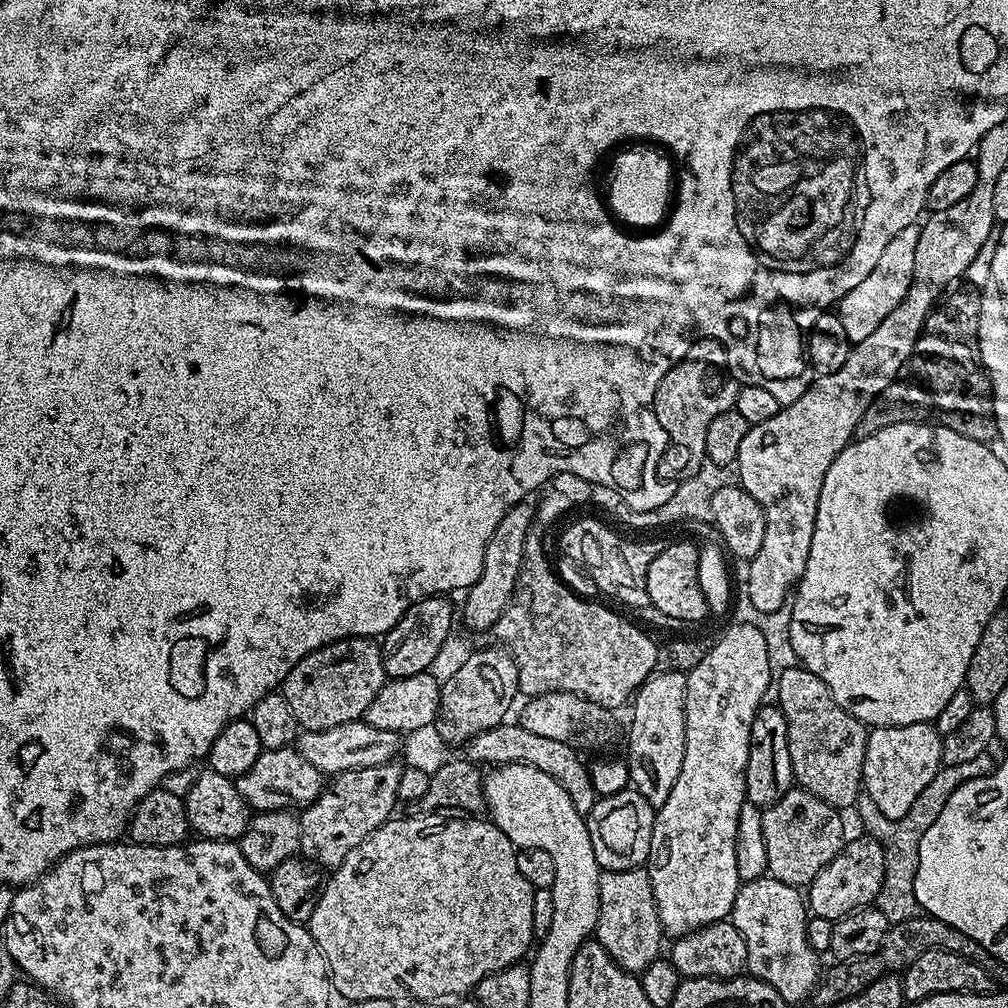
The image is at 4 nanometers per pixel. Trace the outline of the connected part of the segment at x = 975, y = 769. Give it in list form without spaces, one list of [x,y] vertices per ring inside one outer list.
[[[979,756],[970,762],[944,764],[940,772],[934,774],[930,786],[926,786],[926,790],[922,790],[918,798],[914,798],[914,806],[910,806],[910,810],[906,810],[906,814],[897,820],[886,819],[878,810],[878,806],[874,806],[872,799],[866,794],[861,795],[858,809],[860,808],[860,816],[868,827],[865,829],[884,847],[884,877],[882,890],[876,895],[875,907],[884,912],[892,924],[921,915],[920,903],[914,898],[914,874],[918,870],[918,846],[922,842],[922,834],[926,834],[926,830],[930,830],[930,826],[938,822],[938,814],[942,814],[942,806],[946,806],[950,794],[954,794],[958,786],[984,775],[985,762],[985,757]]]

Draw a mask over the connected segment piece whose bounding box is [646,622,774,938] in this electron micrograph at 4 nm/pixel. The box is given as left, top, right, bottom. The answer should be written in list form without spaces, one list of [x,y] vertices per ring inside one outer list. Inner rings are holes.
[[[736,622],[733,628],[726,629],[724,637],[713,648],[709,647],[705,651],[702,662],[698,662],[698,666],[694,666],[686,675],[688,677],[686,682],[686,754],[682,758],[682,770],[678,774],[678,782],[674,782],[674,790],[670,790],[670,798],[666,798],[666,802],[656,813],[654,834],[650,842],[650,854],[646,865],[646,871],[654,890],[654,902],[658,906],[660,925],[664,927],[665,937],[668,938],[685,936],[707,924],[729,919],[732,915],[734,898],[742,883],[738,878],[738,861],[734,855],[734,846],[738,834],[738,814],[746,802],[744,791],[746,790],[746,758],[750,754],[750,726],[754,722],[756,709],[765,703],[767,696],[764,695],[767,692],[769,695],[774,684],[774,673],[770,666],[770,658],[766,654],[766,638],[762,638],[762,634],[758,634],[754,626],[743,622]]]

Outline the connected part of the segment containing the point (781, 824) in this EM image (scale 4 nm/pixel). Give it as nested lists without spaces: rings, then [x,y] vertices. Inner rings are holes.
[[[793,787],[778,802],[760,813],[762,835],[766,837],[767,875],[778,882],[807,886],[831,862],[846,843],[841,813],[803,788]]]

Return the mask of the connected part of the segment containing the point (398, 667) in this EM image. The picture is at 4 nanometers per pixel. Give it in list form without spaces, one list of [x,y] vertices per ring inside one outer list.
[[[447,595],[420,600],[386,633],[382,640],[385,677],[410,678],[410,674],[422,674],[433,667],[431,664],[439,658],[452,632],[452,604],[448,600],[451,599]]]

